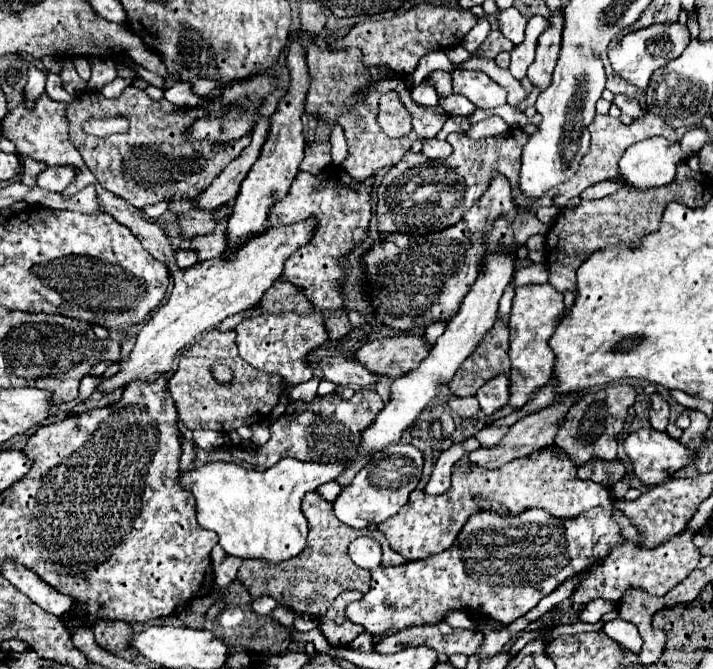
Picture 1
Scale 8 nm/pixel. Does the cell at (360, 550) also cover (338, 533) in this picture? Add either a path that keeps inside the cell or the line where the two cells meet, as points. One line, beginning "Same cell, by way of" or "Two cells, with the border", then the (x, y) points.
Two cells, with the border (371, 576), (369, 570), (360, 568), (351, 560), (348, 554), (349, 545), (356, 538), (370, 537), (377, 540), (382, 546), (382, 564), (384, 565)

